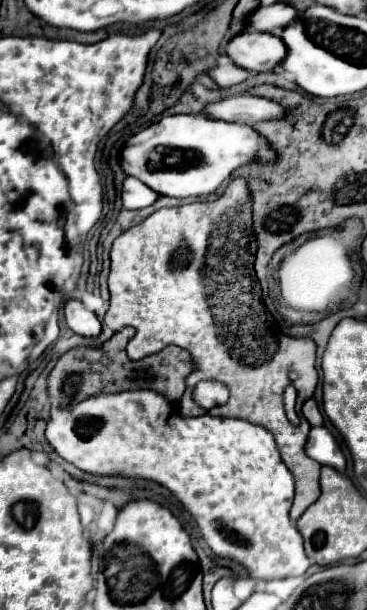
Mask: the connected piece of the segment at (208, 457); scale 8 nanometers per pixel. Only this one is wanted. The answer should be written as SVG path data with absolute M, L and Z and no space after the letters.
M138 389L138 391L120 391L120 393L98 393L96 397L88 397L88 401L80 401L80 405L74 405L72 409L52 407L52 413L50 413L50 419L46 425L46 439L62 459L70 461L72 465L76 465L78 469L82 469L86 473L96 473L96 475L110 475L112 473L112 475L124 475L124 477L144 477L144 479L152 479L152 481L168 487L182 501L182 505L190 511L190 515L196 519L196 523L202 531L202 537L206 539L210 549L216 555L232 557L234 561L244 565L248 569L250 577L254 577L254 579L270 581L270 579L302 577L306 573L306 569L310 567L310 561L304 553L304 539L288 515L292 499L294 499L294 477L292 477L290 469L284 465L284 461L278 453L278 447L276 447L276 441L272 439L272 433L260 425L254 425L254 423L248 423L246 419L236 419L236 417L212 417L212 415L180 417L176 405L172 401L168 401L164 395L160 395L152 389Z

